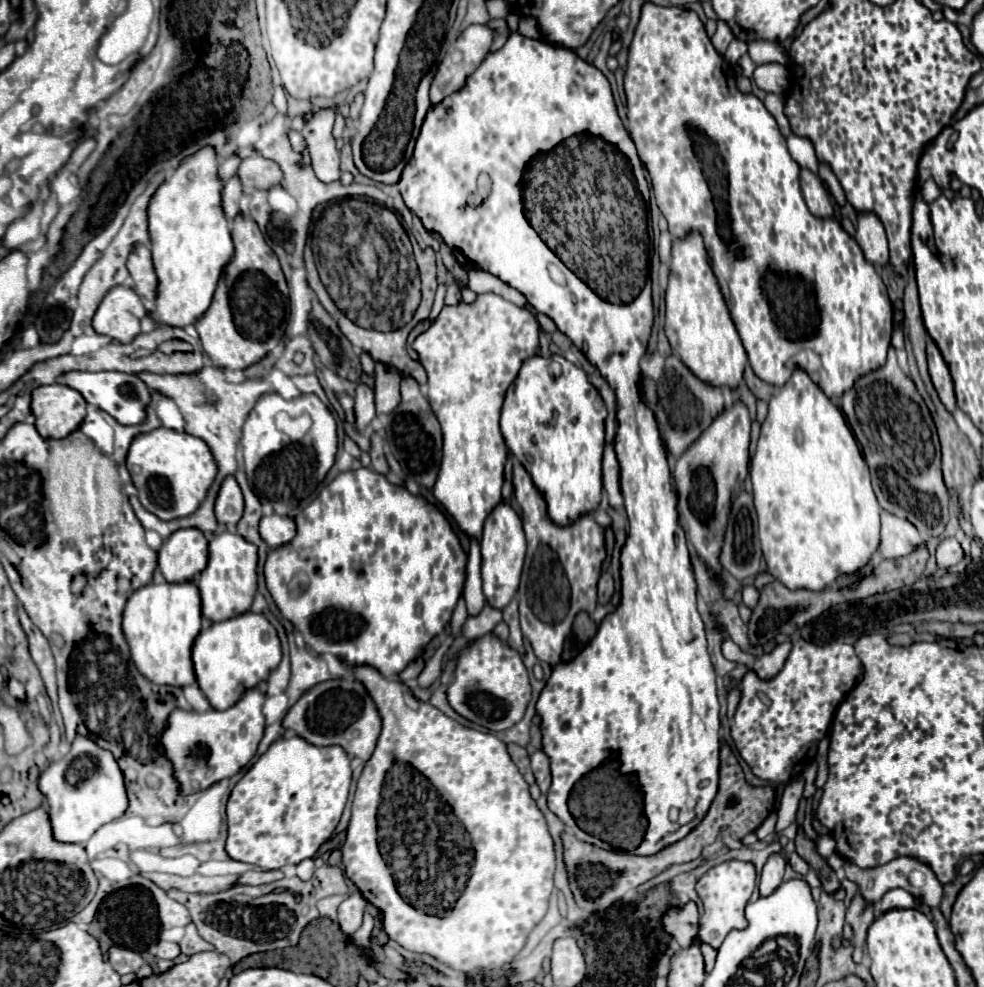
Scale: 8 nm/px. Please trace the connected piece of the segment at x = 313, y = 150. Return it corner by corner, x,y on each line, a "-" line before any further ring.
320,109
312,121
302,129
308,141
308,153
312,157
312,169
322,183
334,183
340,179
338,151
332,137
334,109

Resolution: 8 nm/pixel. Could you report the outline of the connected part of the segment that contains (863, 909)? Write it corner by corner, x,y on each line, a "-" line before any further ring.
860,895
854,897
852,905
846,911
846,923
852,927
854,937
852,937
852,947
854,947
854,961
862,963
864,957
864,939
866,939
866,929
868,925
874,921
874,917
870,915
874,913
874,907
868,905

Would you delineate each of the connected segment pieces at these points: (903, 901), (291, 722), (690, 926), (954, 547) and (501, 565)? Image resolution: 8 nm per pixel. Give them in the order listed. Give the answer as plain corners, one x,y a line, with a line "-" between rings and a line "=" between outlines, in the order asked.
892,889
888,891
882,901
880,901
880,911
888,911
888,909
894,909
894,907
900,907
900,909
908,909
908,907
918,907
920,903
916,901
916,897
904,889
=
330,679
308,689
288,711
288,717
282,721
284,729
296,731
298,737
306,739
316,747
340,745
348,757
360,757
368,761
374,753
382,719
376,709
376,703
368,695
366,687
356,679
=
688,901
682,907
672,905
662,915
662,929
670,937
674,937
680,947
688,947
694,941
696,925
698,925
698,907
692,901
=
948,537
948,539
942,539
936,547
936,567
938,569
948,569
956,563
960,563
964,559
962,555
962,547
960,543
954,539
954,537
=
500,503
486,519
484,523
484,535
482,535
482,583
484,583
484,597
486,601
496,607
504,609
510,599
514,597
518,583
520,583
520,573
524,565
524,553
526,553
526,539
522,531
522,521
514,513
514,509
506,503

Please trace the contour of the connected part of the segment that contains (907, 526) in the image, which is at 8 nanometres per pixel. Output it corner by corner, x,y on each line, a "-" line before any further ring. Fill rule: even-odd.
882,511
880,555
884,559
906,557
912,551
916,551
922,543
924,543
924,537
908,519
900,519
888,511

